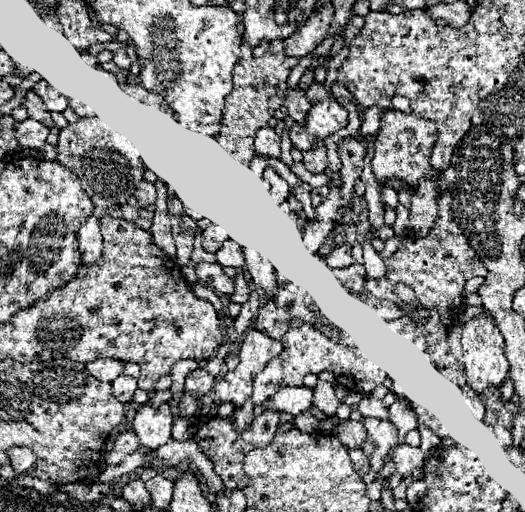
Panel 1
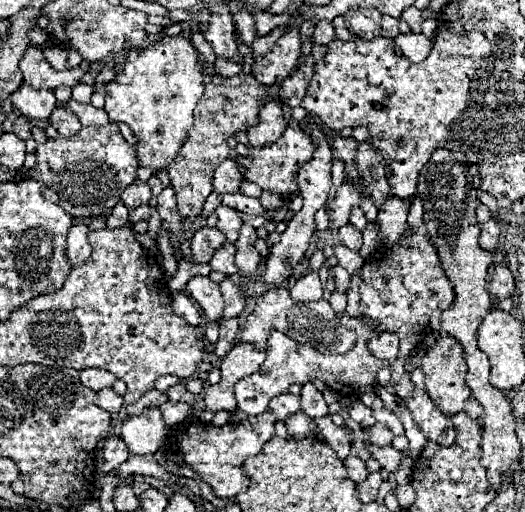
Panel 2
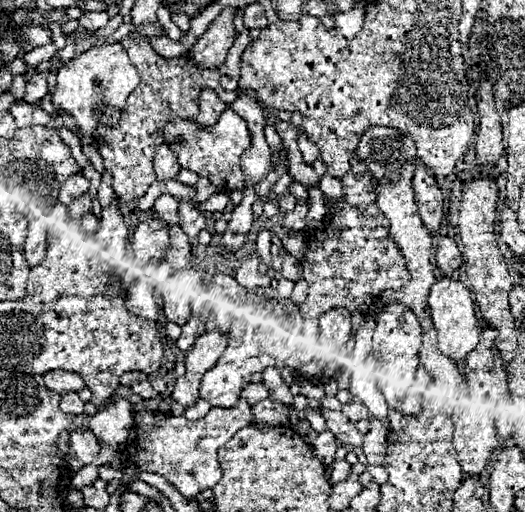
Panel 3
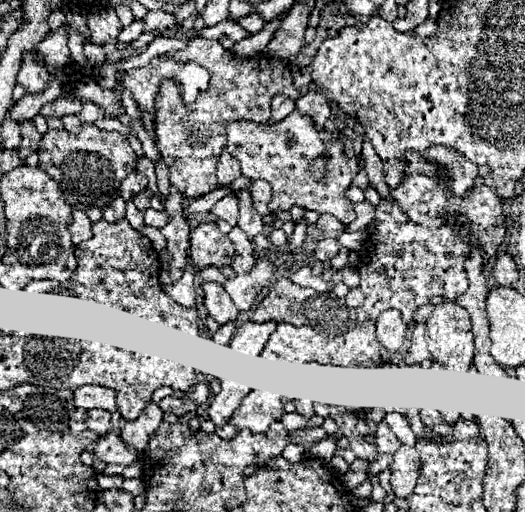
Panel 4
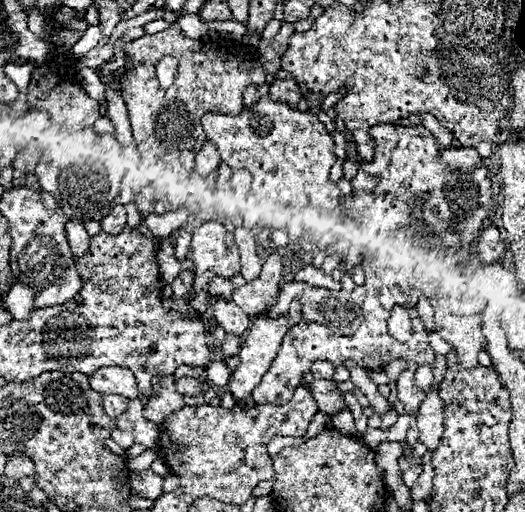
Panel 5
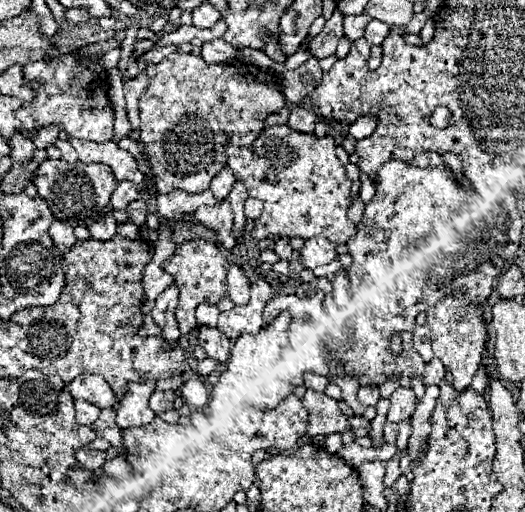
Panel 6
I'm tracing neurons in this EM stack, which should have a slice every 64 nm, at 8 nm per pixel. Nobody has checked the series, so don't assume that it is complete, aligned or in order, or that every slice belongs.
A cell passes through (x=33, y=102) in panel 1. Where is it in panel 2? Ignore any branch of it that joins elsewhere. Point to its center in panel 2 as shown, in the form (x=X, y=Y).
(x=23, y=129)

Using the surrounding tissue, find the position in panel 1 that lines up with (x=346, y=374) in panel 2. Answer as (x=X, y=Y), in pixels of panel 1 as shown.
(x=357, y=370)

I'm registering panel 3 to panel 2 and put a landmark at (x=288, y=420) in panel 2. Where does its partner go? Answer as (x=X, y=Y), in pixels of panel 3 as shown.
(x=255, y=409)

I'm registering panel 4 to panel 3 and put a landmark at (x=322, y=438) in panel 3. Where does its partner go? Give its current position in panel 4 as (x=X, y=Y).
(x=350, y=468)

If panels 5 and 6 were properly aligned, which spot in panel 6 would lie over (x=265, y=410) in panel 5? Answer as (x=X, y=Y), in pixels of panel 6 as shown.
(x=251, y=416)

